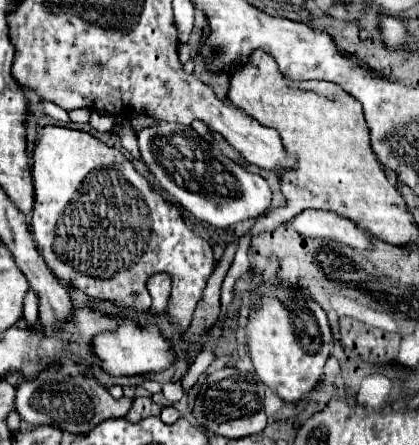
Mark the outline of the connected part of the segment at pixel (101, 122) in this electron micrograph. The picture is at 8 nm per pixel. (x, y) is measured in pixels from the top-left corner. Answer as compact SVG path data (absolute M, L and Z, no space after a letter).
M91 113L91 127L97 129L97 131L111 131L115 121L109 113Z

